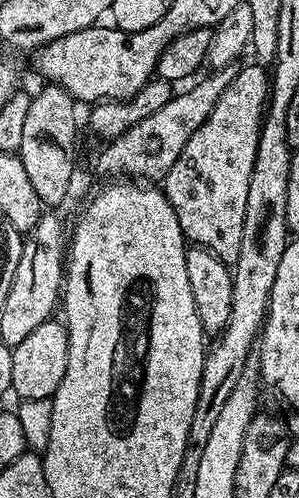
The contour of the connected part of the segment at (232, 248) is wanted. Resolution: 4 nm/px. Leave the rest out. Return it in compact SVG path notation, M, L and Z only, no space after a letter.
M263 65L240 66L234 80L222 92L214 112L202 128L186 140L186 148L174 160L174 168L162 179L162 189L178 216L185 239L206 248L218 260L235 264L242 248L242 220L254 156L260 150L260 127L270 97L270 74Z

